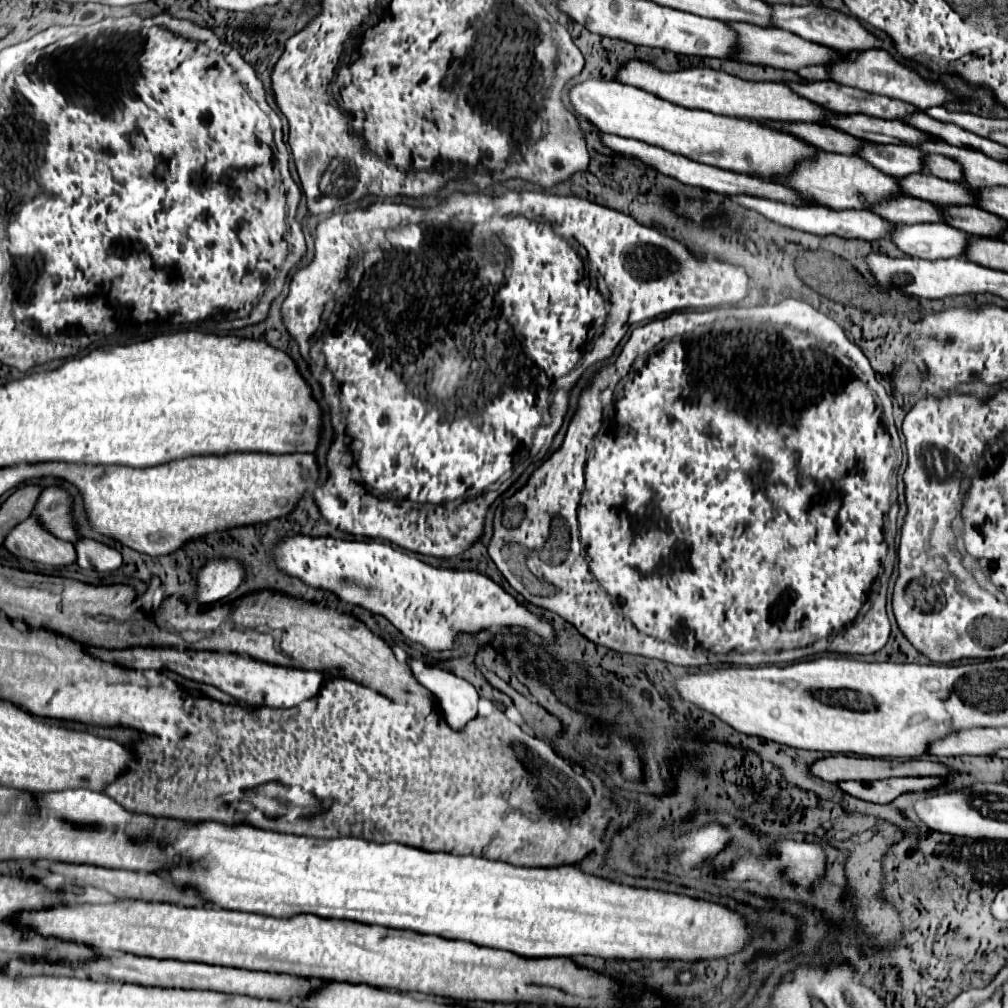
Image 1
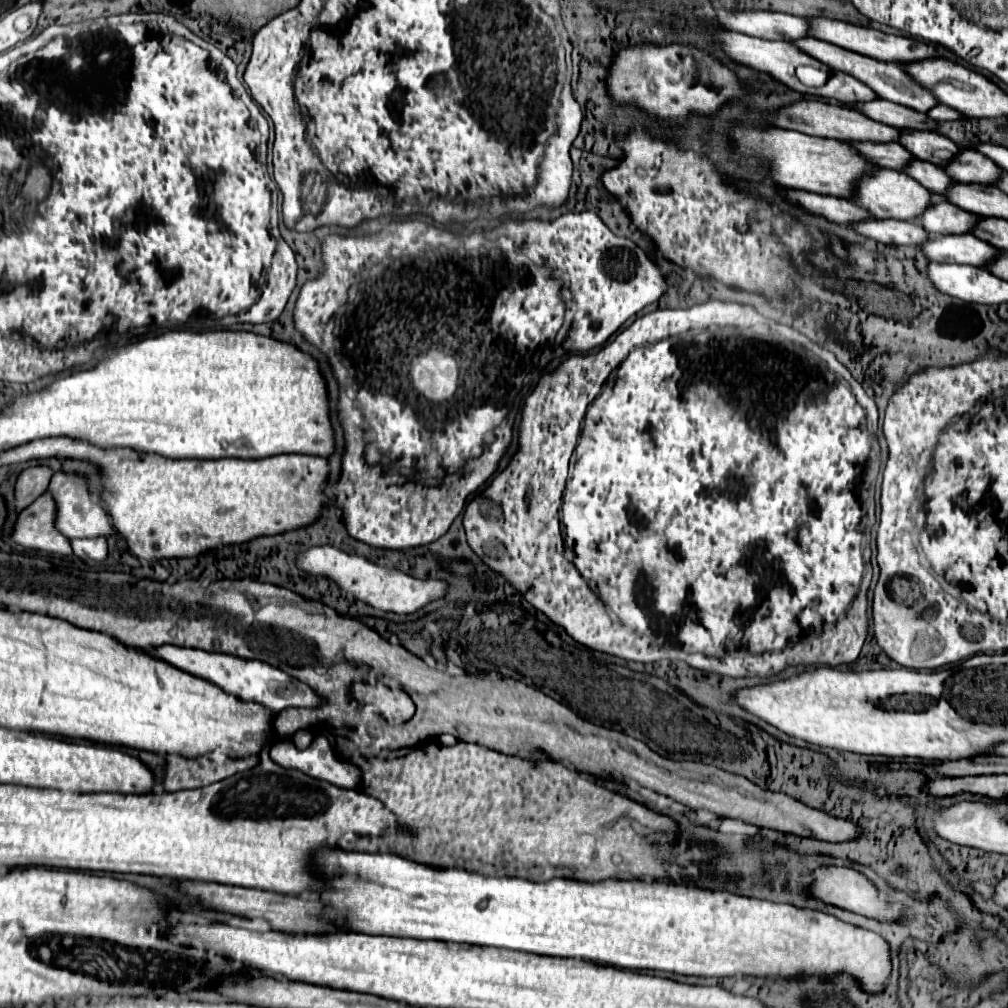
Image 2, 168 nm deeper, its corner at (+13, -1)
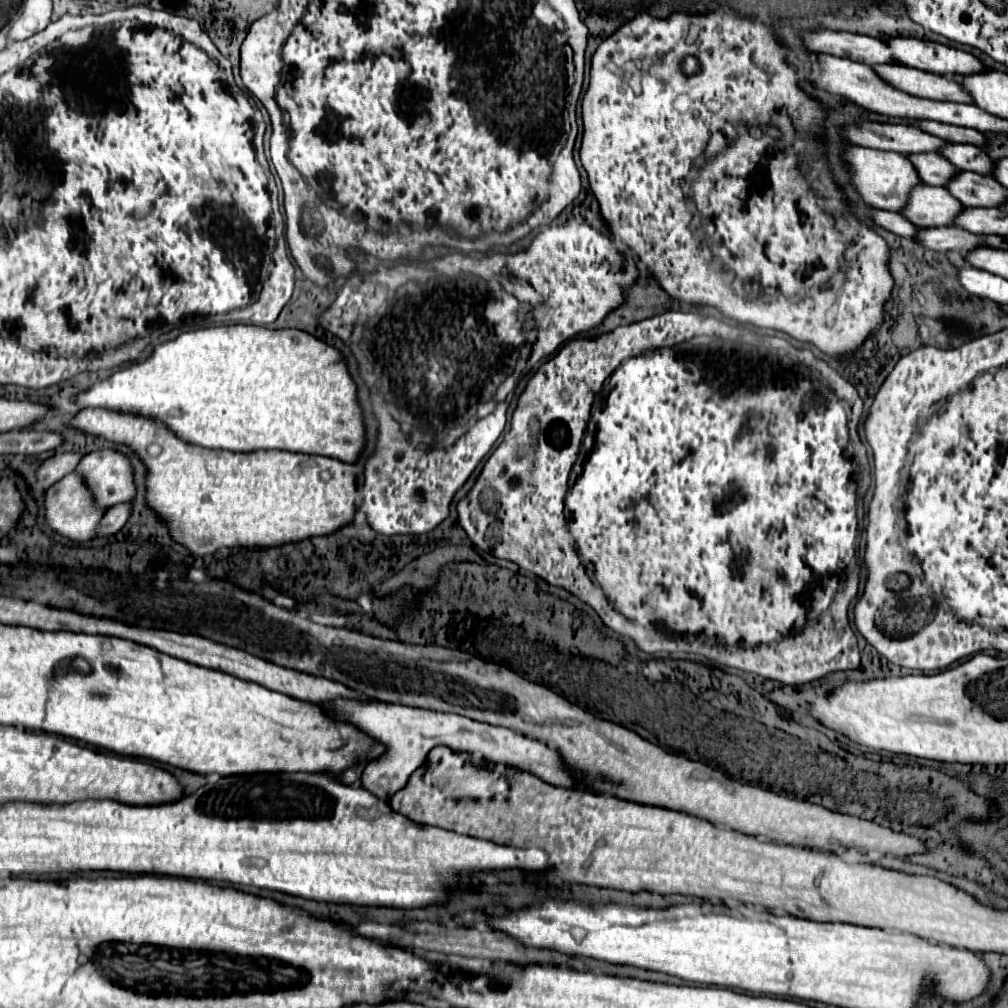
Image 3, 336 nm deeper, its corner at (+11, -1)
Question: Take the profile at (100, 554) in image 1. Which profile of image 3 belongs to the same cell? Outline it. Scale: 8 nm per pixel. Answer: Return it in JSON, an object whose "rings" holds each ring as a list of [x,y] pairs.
{"rings":[[[132,500],[128,502],[120,502],[112,508],[108,508],[108,512],[104,514],[104,518],[98,524],[98,536],[108,536],[108,534],[116,534],[130,518],[132,514]]]}

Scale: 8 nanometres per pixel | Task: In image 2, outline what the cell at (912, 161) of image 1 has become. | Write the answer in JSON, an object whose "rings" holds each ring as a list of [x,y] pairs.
{"rings":[[[912,158],[904,170],[904,174],[908,174],[910,178],[914,178],[916,182],[920,182],[924,188],[928,188],[934,194],[944,194],[944,190],[950,186],[950,178],[946,178],[946,174],[942,174],[942,170],[938,170],[936,164],[932,162],[924,162],[918,158]]]}

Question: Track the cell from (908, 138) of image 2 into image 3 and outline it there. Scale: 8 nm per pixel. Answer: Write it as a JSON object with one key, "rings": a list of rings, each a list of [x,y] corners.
{"rings":[[[946,144],[940,154],[946,156],[960,170],[972,170],[972,172],[984,174],[984,176],[992,174],[992,170],[996,168],[996,164],[978,146],[970,146],[970,144]]]}

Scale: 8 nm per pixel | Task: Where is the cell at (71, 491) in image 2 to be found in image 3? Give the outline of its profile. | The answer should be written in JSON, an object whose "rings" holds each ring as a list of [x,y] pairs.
{"rings":[[[118,450],[86,454],[76,472],[88,480],[94,498],[102,508],[110,508],[136,496],[132,464],[128,456]]]}

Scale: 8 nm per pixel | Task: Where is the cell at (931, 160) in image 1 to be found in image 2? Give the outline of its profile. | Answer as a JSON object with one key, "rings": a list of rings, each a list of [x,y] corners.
{"rings":[[[960,150],[960,154],[944,164],[942,170],[956,182],[990,184],[990,178],[994,178],[1000,168],[988,158],[982,158],[982,154],[974,154],[974,150]]]}

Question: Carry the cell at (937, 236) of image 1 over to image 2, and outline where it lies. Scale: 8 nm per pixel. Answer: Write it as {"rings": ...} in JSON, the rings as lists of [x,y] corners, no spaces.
{"rings":[[[972,234],[930,236],[920,246],[920,250],[932,262],[954,262],[972,266],[986,266],[986,262],[990,262],[988,258],[998,252],[986,242],[974,238]]]}

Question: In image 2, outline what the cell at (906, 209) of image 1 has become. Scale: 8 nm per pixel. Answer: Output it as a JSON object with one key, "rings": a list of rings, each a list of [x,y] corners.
{"rings":[[[948,202],[932,204],[920,216],[920,226],[930,234],[966,234],[970,232],[970,222],[974,222],[974,214],[958,210]]]}

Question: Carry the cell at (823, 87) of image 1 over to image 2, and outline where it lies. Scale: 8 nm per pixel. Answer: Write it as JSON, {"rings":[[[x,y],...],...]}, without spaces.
{"rings":[[[874,98],[874,102],[858,102],[852,106],[858,108],[864,116],[876,122],[894,126],[894,128],[906,128],[906,126],[910,126],[912,130],[934,130],[936,128],[936,122],[930,120],[926,114],[910,110],[908,106],[902,106],[902,104],[894,104],[884,98]]]}

